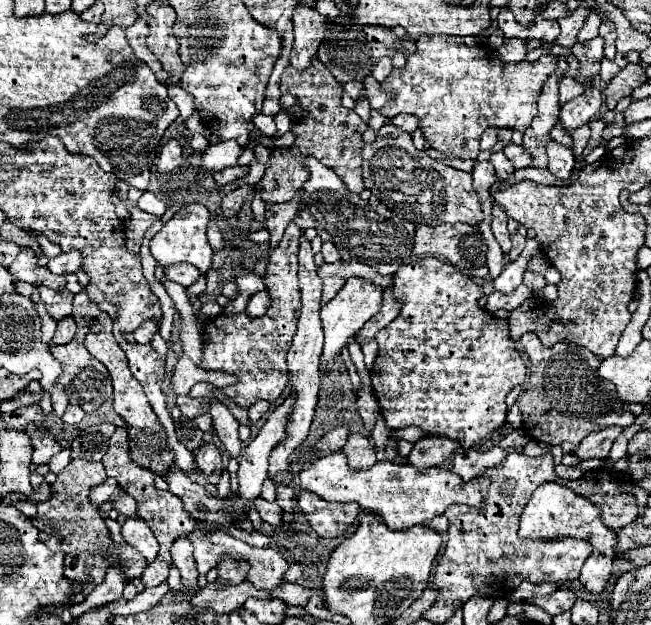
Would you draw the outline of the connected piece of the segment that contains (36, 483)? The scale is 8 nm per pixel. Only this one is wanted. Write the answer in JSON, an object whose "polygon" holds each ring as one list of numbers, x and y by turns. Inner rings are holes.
{"polygon":[[32,473,30,475,30,481,32,481,32,487,34,487,34,495,32,497,26,497,30,503,42,503,42,501,48,501,50,499,50,493,52,493,52,489,50,489,50,485,44,481,44,477,42,475,38,475,38,473]]}

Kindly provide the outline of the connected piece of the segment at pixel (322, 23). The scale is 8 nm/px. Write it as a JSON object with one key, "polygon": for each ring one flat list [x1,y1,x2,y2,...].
{"polygon":[[298,5,294,11,294,49,290,57,290,65,298,71,310,65,312,57,320,47,320,39,324,37,328,19,320,15,314,7]]}

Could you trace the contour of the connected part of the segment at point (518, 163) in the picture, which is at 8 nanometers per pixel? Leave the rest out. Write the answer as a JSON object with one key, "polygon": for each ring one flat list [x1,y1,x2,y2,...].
{"polygon":[[510,143,510,145,504,147,504,155,514,163,516,169,530,167,530,163,532,163,532,157,528,155,528,151,524,151,524,147,514,145,514,143]]}

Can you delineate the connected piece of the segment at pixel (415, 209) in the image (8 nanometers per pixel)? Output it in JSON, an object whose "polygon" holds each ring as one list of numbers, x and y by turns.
{"polygon":[[390,123,382,125,374,143,362,149,364,185,380,199,396,217,412,223,468,223,480,225,484,219,480,209,480,197,472,189,472,175,448,167,426,153,414,149,410,133]]}

